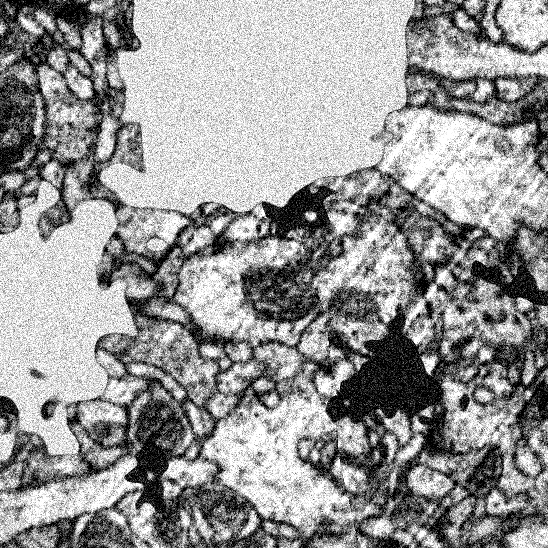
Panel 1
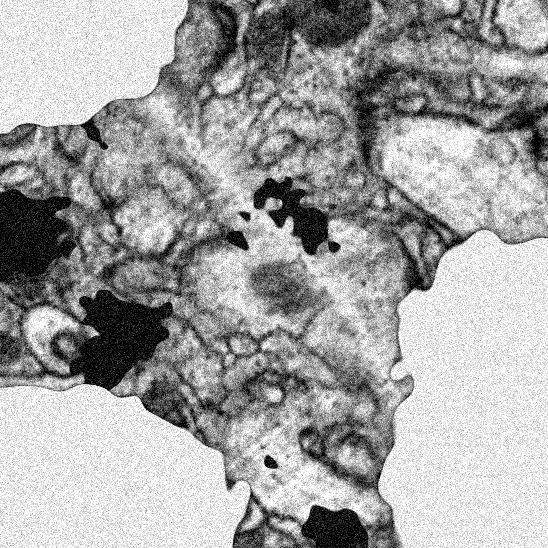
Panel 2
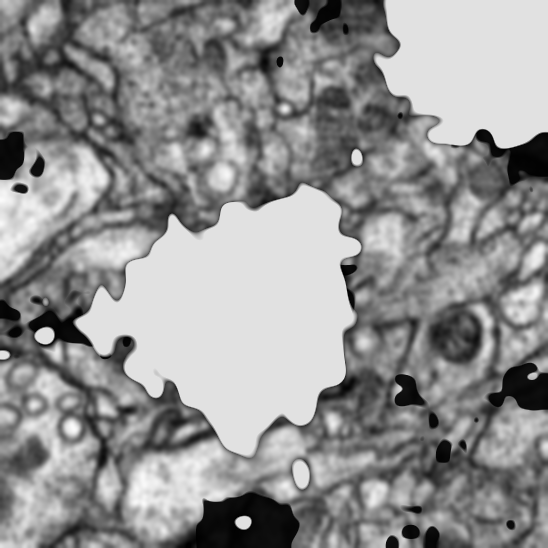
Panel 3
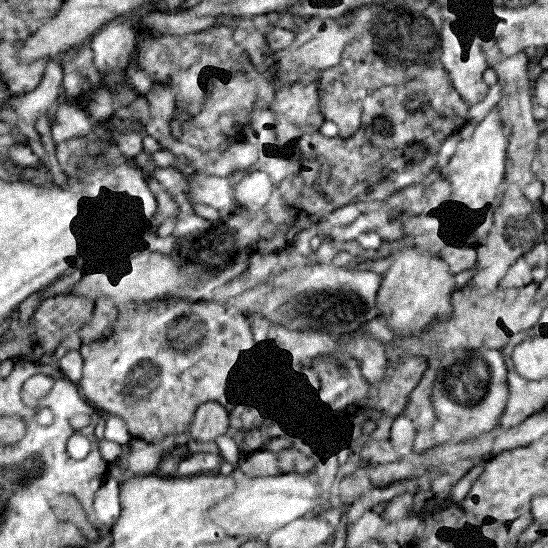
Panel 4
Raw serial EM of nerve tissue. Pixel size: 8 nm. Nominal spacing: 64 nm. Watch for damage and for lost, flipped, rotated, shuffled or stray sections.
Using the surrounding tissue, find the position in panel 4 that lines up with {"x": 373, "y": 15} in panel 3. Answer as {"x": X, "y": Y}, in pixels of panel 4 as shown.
{"x": 433, "y": 51}

